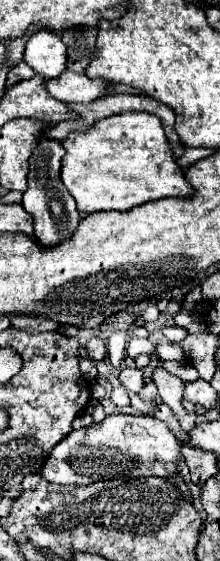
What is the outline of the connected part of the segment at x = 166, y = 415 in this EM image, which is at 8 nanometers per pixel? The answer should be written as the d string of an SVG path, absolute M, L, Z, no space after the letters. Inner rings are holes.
M160 404L158 408L156 408L156 412L154 412L154 416L158 418L158 420L162 420L170 430L172 430L172 434L176 434L176 438L180 440L186 440L188 436L186 436L186 432L180 428L180 424L178 424L178 420L174 418L174 414L172 414L172 410L166 406L166 404Z

